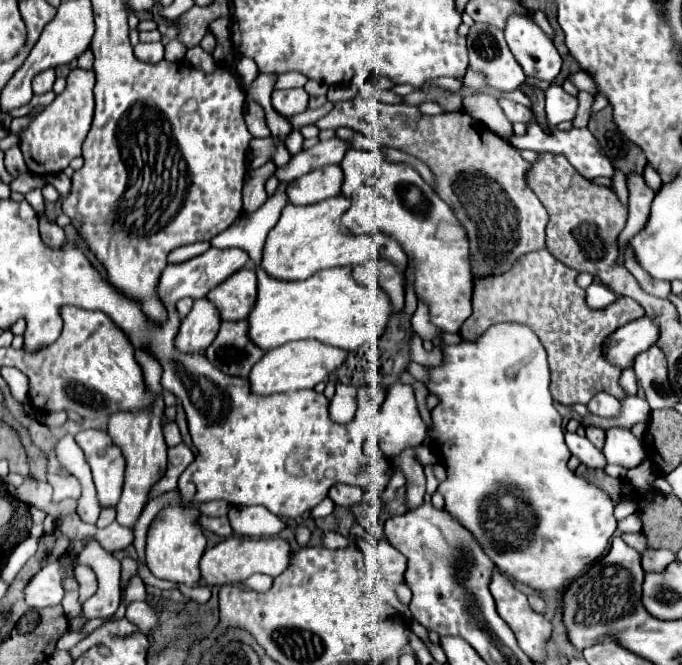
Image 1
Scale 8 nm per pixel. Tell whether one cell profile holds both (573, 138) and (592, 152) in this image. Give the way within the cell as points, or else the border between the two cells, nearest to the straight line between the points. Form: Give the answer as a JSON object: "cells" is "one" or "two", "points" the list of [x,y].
{"cells":"one","points":[[581,142]]}

